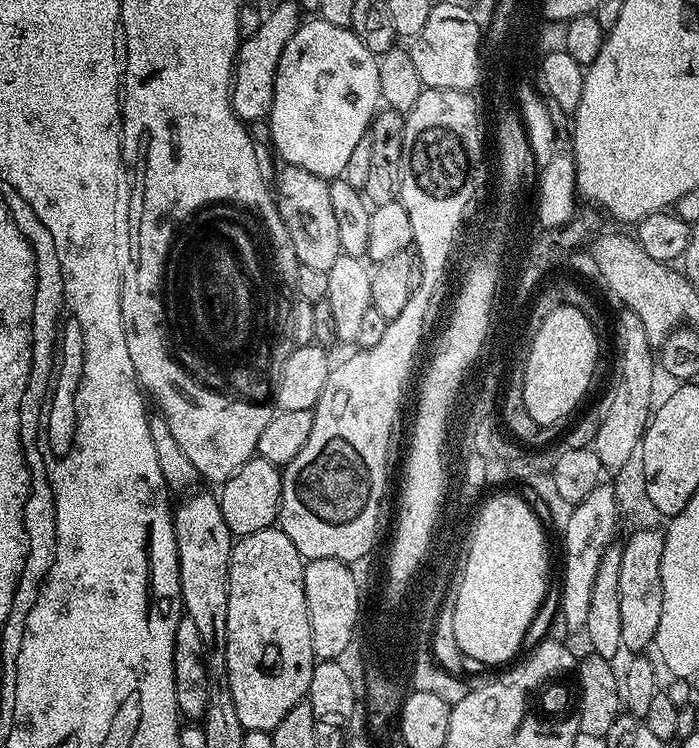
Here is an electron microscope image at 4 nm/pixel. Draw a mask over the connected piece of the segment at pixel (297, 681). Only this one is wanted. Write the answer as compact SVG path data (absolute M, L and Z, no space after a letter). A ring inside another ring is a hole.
M278 526L258 530L249 536L241 536L232 546L228 567L228 605L226 606L226 666L228 667L230 694L234 694L234 707L238 710L238 722L242 722L244 729L249 732L254 730L271 732L278 726L278 722L282 722L282 718L286 718L286 714L290 714L290 710L294 710L297 702L308 695L310 678L314 674L314 666L318 661L310 642L312 631L310 630L310 614L306 610L305 563L304 557L298 554L298 550L294 550L294 542L290 542L290 538L286 538L286 534Z

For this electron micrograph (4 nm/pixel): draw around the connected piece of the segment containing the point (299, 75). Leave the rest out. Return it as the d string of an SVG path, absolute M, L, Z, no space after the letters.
M319 18L305 19L301 23L294 38L286 42L282 58L278 58L274 102L266 121L266 127L272 131L272 144L285 165L293 164L325 178L336 178L343 173L354 146L368 135L372 118L381 107L379 65L377 53L366 50L351 28L333 26Z

